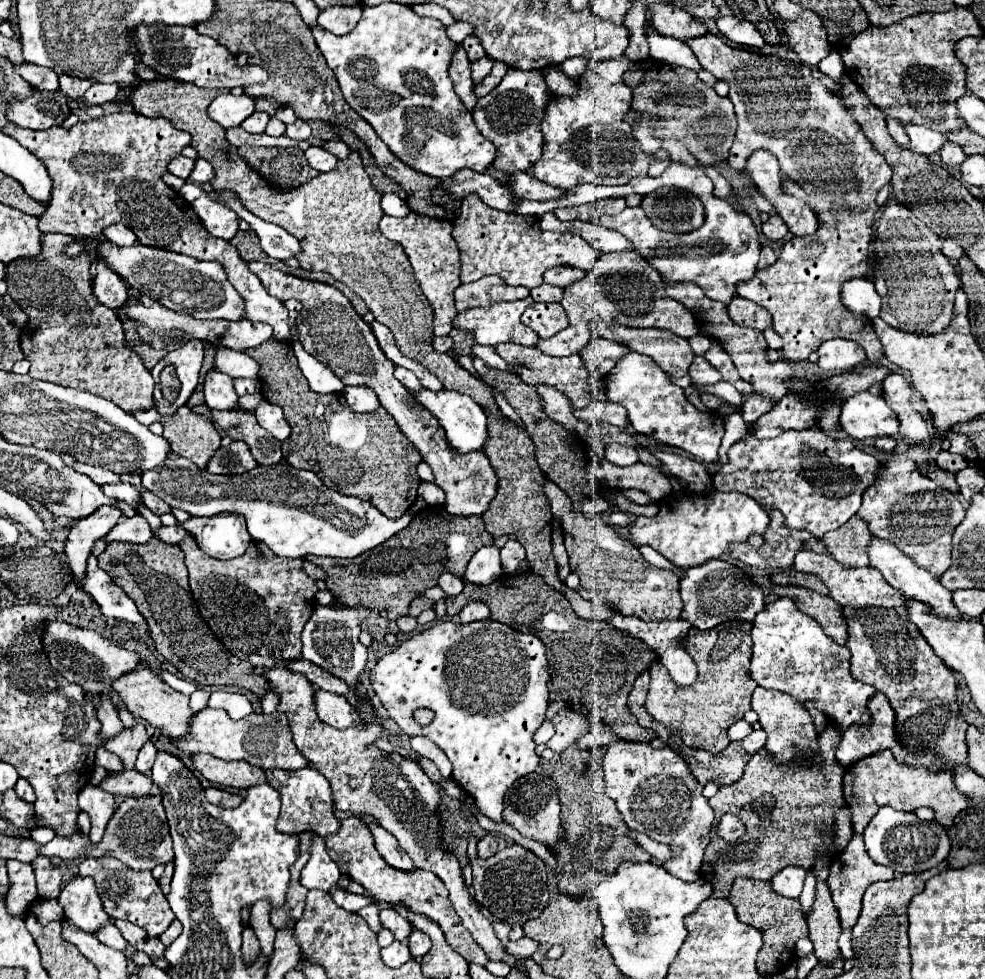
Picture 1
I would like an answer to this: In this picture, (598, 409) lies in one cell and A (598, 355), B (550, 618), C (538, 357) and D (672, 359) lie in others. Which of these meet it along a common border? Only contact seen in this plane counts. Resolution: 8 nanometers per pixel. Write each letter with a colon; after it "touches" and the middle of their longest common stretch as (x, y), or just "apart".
A: apart
B: apart
C: touches (585, 405)
D: apart

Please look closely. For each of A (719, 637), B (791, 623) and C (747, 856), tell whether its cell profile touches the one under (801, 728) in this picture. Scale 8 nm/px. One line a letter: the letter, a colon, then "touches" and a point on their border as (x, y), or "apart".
A: touches (751, 697)
B: touches (783, 692)
C: touches (797, 753)

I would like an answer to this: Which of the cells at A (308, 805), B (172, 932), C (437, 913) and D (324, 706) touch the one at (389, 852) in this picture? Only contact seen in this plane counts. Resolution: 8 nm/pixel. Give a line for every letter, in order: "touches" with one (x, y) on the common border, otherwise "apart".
A: apart
B: apart
C: touches (378, 850)
D: apart

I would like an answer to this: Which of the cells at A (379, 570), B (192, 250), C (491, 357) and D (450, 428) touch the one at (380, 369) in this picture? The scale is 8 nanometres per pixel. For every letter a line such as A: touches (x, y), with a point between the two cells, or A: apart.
A: touches (458, 514)
B: touches (261, 283)
C: apart
D: touches (443, 428)

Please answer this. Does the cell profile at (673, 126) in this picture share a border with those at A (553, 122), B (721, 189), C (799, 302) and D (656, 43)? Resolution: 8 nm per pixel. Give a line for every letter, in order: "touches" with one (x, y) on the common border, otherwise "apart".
A: touches (631, 98)
B: touches (705, 165)
C: touches (736, 125)
D: touches (676, 64)

